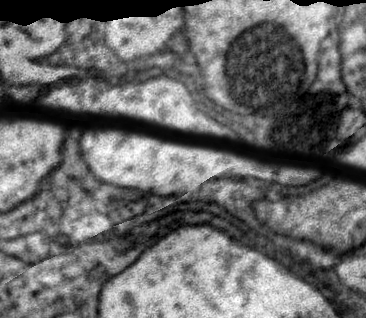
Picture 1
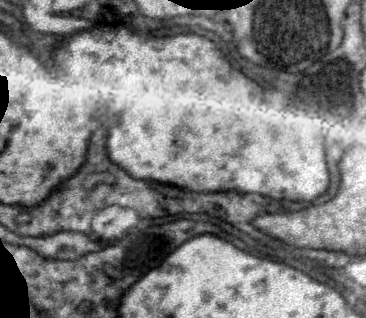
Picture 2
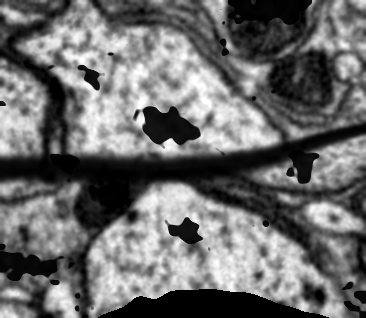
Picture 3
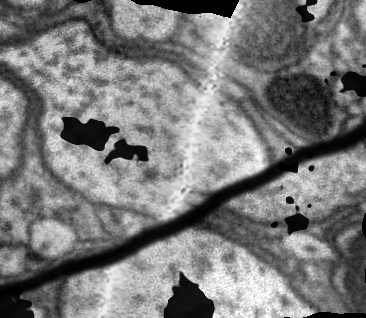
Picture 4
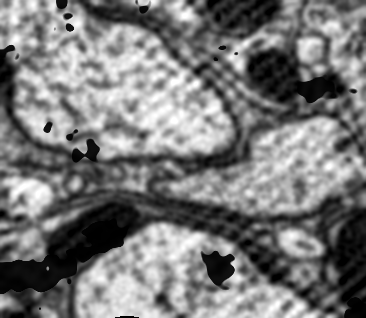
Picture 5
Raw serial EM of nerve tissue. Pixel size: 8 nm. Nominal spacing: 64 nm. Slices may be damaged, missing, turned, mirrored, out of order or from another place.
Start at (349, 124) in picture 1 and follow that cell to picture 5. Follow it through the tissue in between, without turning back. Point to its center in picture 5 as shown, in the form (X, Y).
(308, 49)

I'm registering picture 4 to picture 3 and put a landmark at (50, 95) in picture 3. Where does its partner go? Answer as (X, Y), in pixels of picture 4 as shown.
(37, 108)

